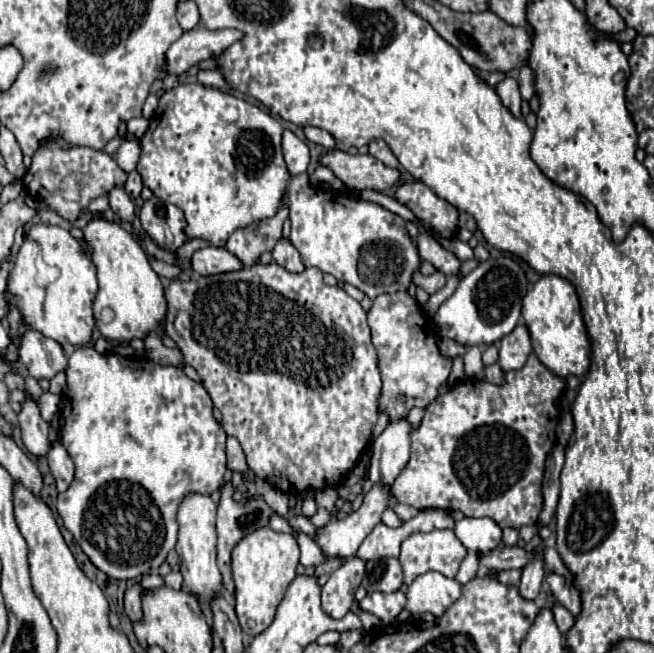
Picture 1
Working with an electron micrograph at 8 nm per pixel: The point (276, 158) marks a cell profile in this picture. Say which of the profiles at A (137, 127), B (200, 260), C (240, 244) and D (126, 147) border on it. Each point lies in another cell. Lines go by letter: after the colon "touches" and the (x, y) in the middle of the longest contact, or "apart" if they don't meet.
A: touches (146, 130)
B: touches (217, 246)
C: touches (258, 220)
D: touches (139, 155)

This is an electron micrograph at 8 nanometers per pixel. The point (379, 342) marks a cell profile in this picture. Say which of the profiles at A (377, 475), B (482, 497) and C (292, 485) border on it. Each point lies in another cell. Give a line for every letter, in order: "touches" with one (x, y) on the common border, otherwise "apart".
A: touches (398, 419)
B: touches (433, 401)
C: touches (376, 362)

